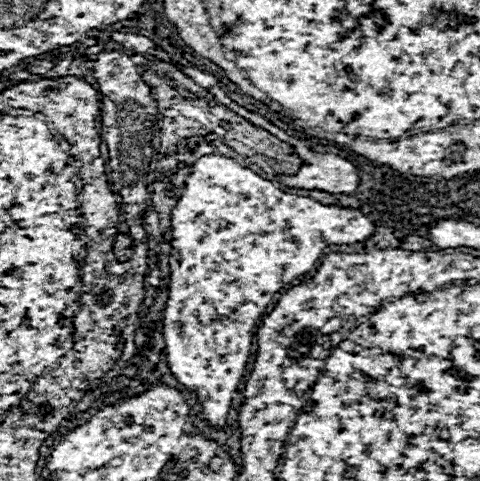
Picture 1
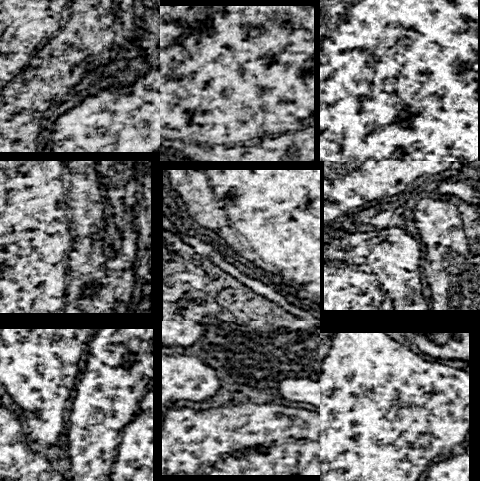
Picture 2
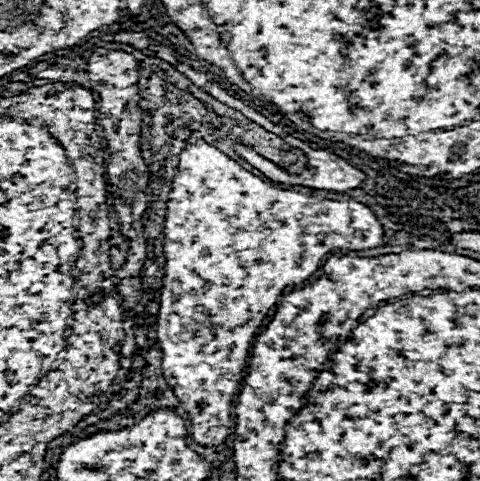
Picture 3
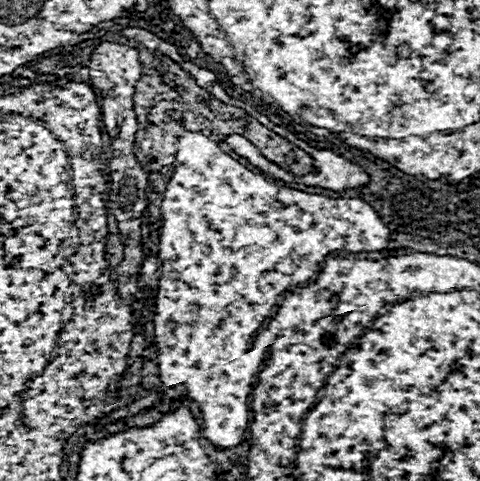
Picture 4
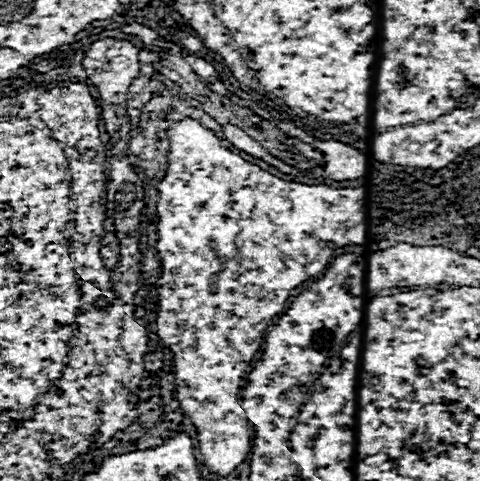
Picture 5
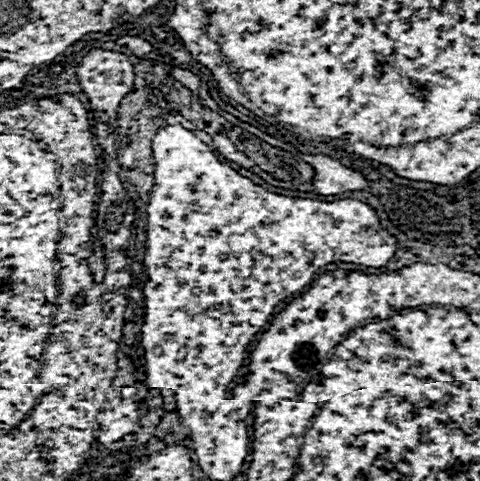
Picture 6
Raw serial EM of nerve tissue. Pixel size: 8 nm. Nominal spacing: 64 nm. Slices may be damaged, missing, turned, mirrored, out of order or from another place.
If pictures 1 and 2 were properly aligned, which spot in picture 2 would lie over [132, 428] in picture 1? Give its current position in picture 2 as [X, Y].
[131, 98]

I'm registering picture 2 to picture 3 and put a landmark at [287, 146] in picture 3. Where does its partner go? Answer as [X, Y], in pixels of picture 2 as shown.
[290, 315]

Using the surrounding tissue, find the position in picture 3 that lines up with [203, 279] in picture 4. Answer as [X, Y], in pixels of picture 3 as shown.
[204, 281]

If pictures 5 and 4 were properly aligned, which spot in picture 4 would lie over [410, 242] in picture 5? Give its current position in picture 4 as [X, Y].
[428, 251]

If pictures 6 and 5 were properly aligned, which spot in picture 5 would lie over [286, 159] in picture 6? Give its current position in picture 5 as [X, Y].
[297, 144]

